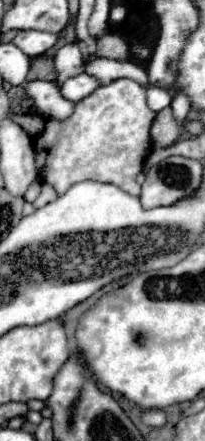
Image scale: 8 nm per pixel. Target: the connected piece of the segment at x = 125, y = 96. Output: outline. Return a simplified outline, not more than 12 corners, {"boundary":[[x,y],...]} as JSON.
{"boundary":[[133,79],[33,137],[43,183],[139,197],[155,113]]}

